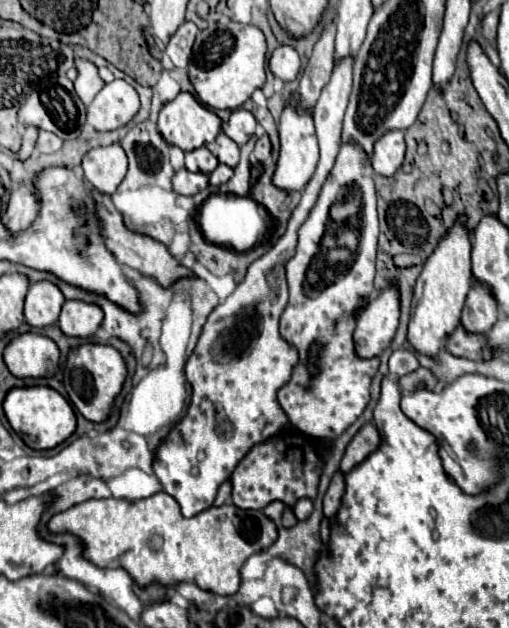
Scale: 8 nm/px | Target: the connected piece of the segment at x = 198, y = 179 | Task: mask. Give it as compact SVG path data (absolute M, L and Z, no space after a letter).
M180 169L172 177L172 187L180 195L194 195L208 187L208 175L206 173L190 173L188 169Z

